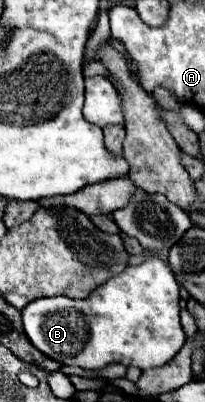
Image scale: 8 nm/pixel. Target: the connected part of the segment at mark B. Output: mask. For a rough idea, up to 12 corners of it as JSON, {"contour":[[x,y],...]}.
{"contour":[[152,255],[86,299],[22,309],[36,349],[142,371],[186,342],[178,281]]}

